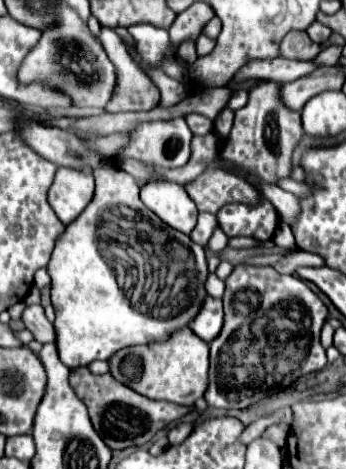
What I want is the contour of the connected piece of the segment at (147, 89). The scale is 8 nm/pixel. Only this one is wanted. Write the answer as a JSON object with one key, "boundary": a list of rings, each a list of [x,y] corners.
{"boundary":[[[101,29],[101,45],[107,51],[107,57],[115,65],[115,89],[105,107],[109,113],[119,111],[149,111],[159,99],[159,89],[151,83],[147,75],[135,69],[135,63],[121,41],[121,37],[109,29]]]}

